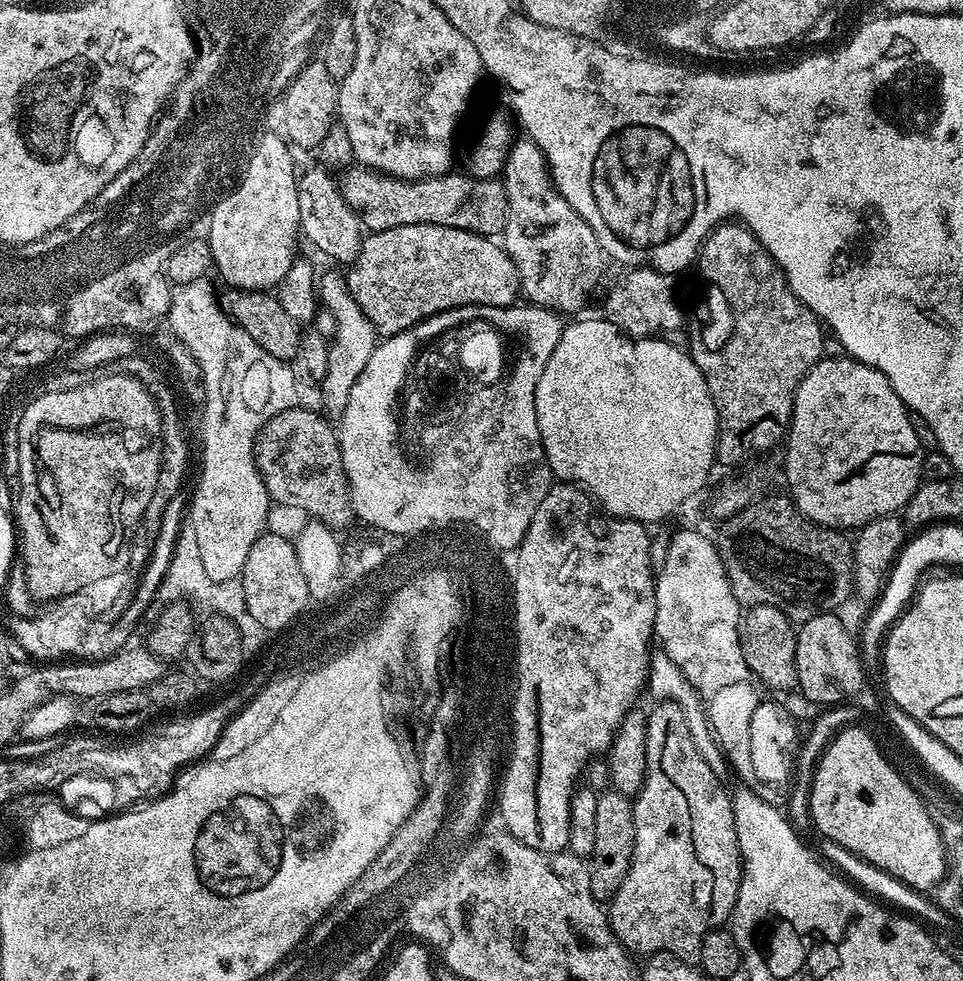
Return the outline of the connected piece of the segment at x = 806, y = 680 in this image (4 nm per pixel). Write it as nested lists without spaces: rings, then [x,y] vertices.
[[[825,614],[810,618],[805,624],[799,625],[796,634],[796,682],[799,691],[818,706],[824,704],[840,704],[860,692],[864,684],[864,668],[860,665],[862,652],[858,640],[848,633],[848,628],[839,620],[839,615]]]

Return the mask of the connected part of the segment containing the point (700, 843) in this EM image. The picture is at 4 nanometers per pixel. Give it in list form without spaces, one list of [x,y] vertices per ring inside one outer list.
[[[660,702],[655,705],[656,709],[648,712],[648,729],[646,730],[646,778],[642,790],[634,797],[632,809],[634,810],[634,858],[622,886],[612,897],[610,907],[606,915],[608,923],[617,940],[624,945],[629,953],[652,952],[648,954],[667,954],[681,962],[695,957],[700,951],[702,938],[710,930],[721,927],[731,917],[736,909],[736,899],[740,889],[740,847],[738,846],[738,834],[734,826],[734,810],[732,809],[731,795],[726,791],[725,785],[714,776],[707,766],[705,759],[698,754],[690,738],[689,727],[686,726],[686,717],[679,705],[669,702]]]

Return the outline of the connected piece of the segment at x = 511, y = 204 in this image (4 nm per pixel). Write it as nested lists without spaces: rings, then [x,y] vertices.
[[[521,138],[512,144],[502,181],[507,200],[502,247],[516,268],[525,299],[561,314],[578,311],[602,274],[604,251],[597,236],[556,191],[547,160],[532,140]]]

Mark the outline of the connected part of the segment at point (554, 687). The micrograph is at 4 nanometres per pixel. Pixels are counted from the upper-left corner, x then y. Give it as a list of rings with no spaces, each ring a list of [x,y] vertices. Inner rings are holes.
[[[556,482],[553,483],[552,487],[549,488],[546,498],[542,498],[542,506],[538,506],[538,510],[534,510],[534,518],[530,522],[530,526],[526,530],[524,535],[524,540],[521,542],[518,551],[515,553],[516,562],[514,562],[514,568],[518,572],[518,579],[516,585],[516,592],[519,593],[519,619],[520,619],[520,642],[518,647],[520,648],[520,684],[516,690],[516,694],[513,698],[512,705],[515,707],[515,713],[510,717],[511,728],[510,728],[510,750],[512,746],[512,757],[508,760],[508,769],[503,769],[502,779],[498,784],[498,796],[500,792],[500,816],[504,819],[503,827],[506,829],[511,836],[518,838],[526,846],[530,846],[534,850],[539,852],[554,852],[561,853],[565,851],[568,847],[568,839],[570,838],[570,806],[572,805],[572,794],[576,791],[578,787],[578,781],[576,779],[580,776],[580,771],[584,768],[584,763],[587,762],[588,756],[596,756],[599,754],[607,753],[608,749],[612,746],[612,737],[615,736],[618,726],[624,720],[624,715],[630,711],[633,711],[637,707],[636,699],[639,698],[640,692],[645,691],[646,681],[648,679],[648,668],[650,659],[650,649],[648,650],[648,639],[651,641],[654,636],[654,629],[656,627],[656,576],[654,575],[654,568],[650,562],[650,546],[652,545],[652,536],[650,535],[649,529],[643,524],[639,524],[636,520],[622,520],[618,516],[610,516],[607,514],[601,514],[594,507],[593,501],[590,499],[587,492],[582,488],[577,488],[574,484],[569,484],[567,482]]]

